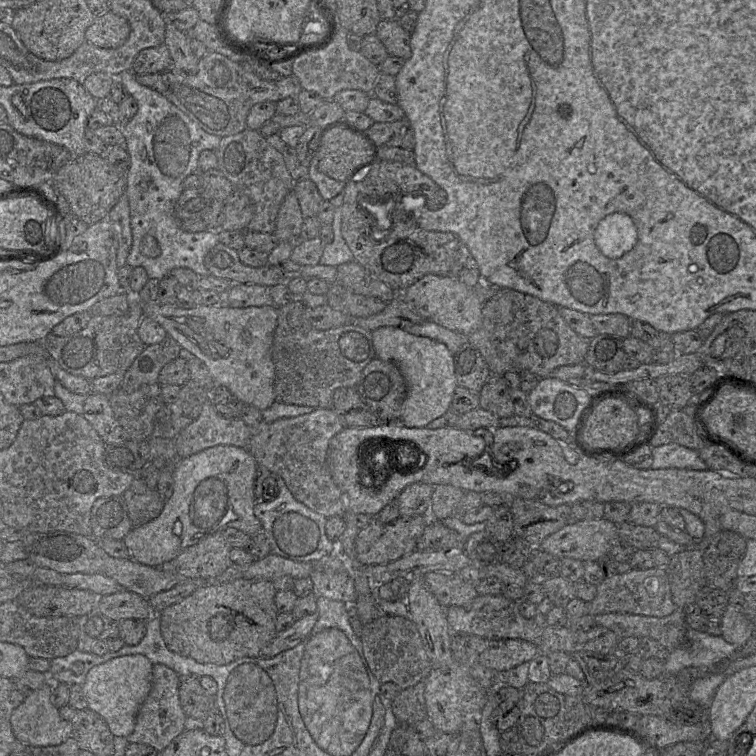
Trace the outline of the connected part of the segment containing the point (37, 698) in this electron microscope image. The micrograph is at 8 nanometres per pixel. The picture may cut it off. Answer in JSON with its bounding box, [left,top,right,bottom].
[10,683,72,747]

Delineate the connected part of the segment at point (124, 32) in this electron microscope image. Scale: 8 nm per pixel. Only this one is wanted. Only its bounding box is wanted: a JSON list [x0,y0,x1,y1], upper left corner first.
[85,10,130,48]

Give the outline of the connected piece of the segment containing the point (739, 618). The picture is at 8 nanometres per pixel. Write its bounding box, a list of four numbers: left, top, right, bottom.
[720,603,754,648]

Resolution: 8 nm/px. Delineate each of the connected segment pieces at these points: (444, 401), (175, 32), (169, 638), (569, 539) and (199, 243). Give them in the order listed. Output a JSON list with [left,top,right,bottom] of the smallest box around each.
[[372,327,457,428],[164,24,198,71],[159,578,278,665],[537,519,618,561],[115,70,221,280]]

